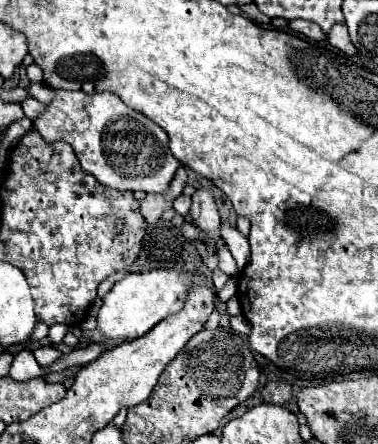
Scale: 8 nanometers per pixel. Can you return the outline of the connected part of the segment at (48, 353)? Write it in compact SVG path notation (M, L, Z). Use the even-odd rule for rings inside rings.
M42 346L36 349L33 354L37 362L44 368L48 368L62 356L62 353L53 346Z

